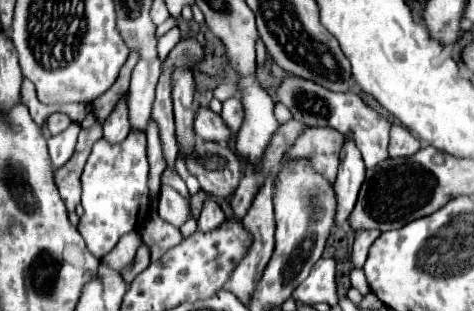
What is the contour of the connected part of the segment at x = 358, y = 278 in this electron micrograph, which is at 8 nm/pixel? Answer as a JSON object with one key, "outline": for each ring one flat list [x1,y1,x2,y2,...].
{"outline":[[352,269,352,273,350,273,350,283,352,283,352,287,358,289,358,291,368,291,368,281,366,281,362,269]]}

